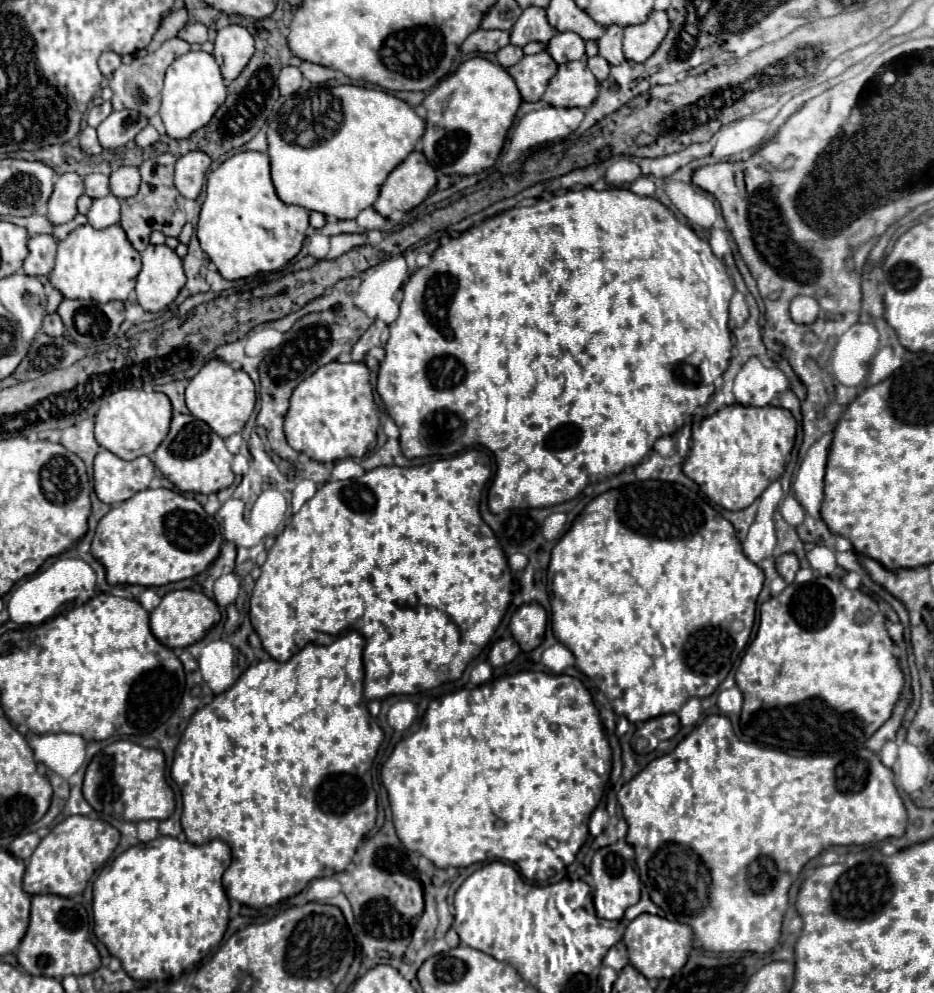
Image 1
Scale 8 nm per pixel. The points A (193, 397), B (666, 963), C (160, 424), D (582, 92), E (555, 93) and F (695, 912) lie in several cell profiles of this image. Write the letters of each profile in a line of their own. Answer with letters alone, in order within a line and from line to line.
A
B
C
D E
F

